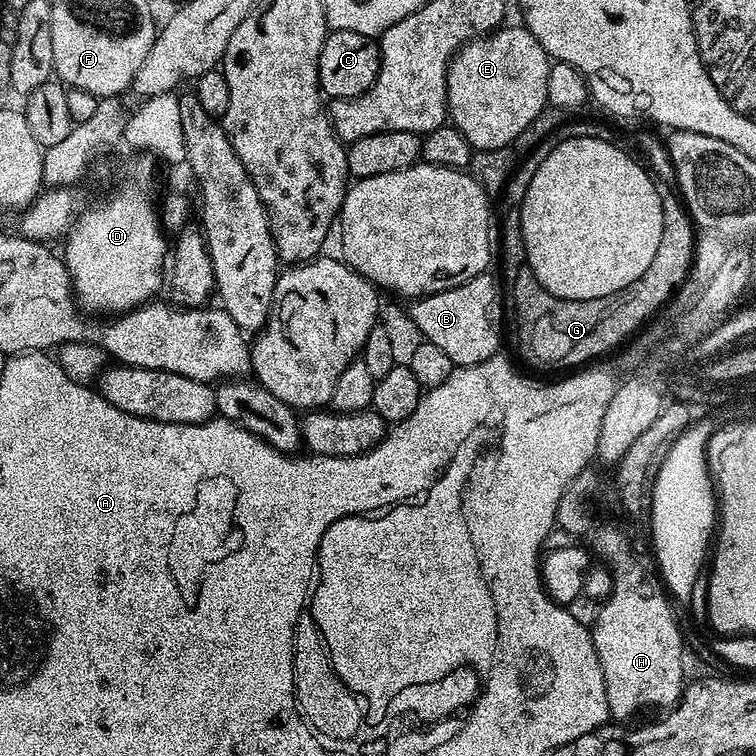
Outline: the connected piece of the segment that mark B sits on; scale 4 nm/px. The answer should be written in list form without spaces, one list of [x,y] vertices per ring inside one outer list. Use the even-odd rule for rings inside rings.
[[[491,275],[475,276],[462,286],[442,290],[411,301],[407,314],[427,343],[438,346],[450,358],[453,366],[465,368],[486,362],[501,351],[500,336],[492,321],[492,303],[496,300],[496,284]]]

